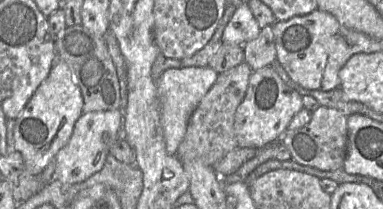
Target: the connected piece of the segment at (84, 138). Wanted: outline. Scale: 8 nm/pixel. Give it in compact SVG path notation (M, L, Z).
M120 109L83 113L75 123L68 143L55 156L53 179L76 184L100 171L109 155L110 146L123 136L123 114Z

